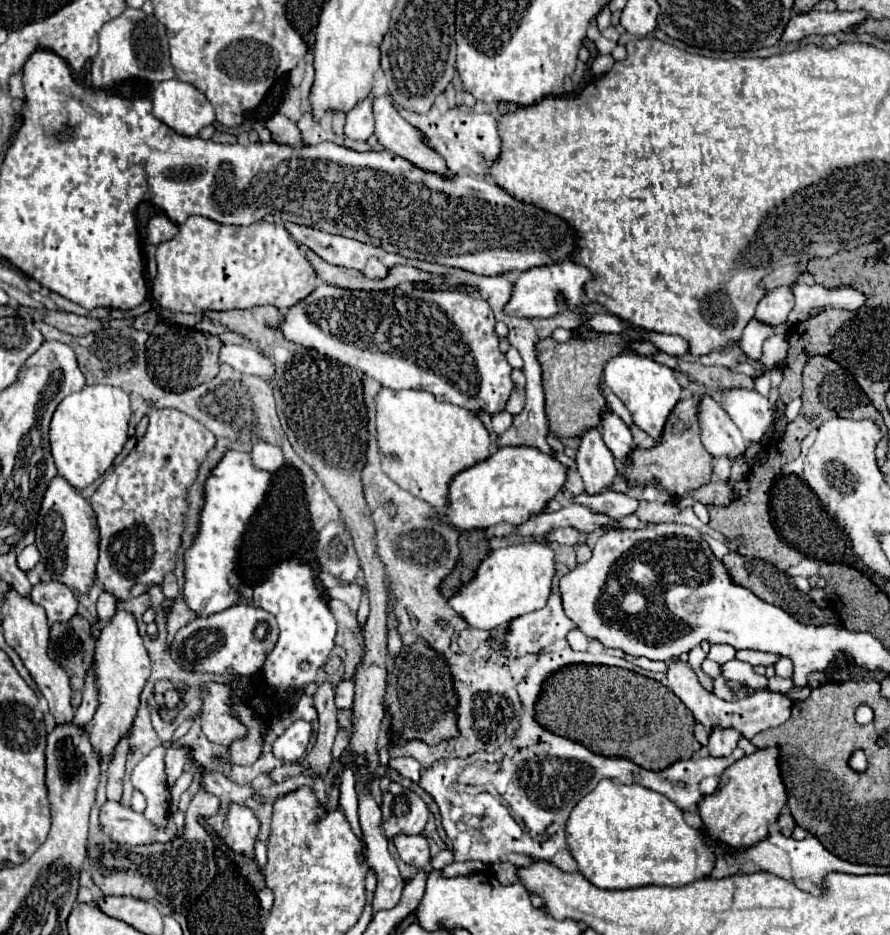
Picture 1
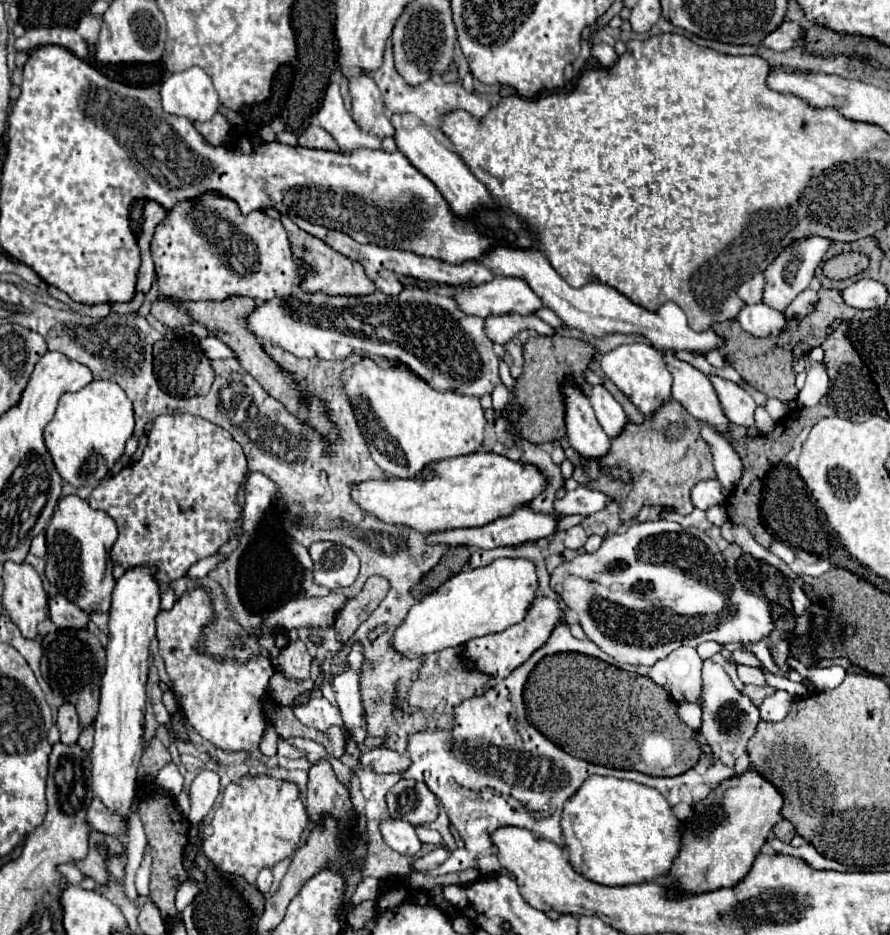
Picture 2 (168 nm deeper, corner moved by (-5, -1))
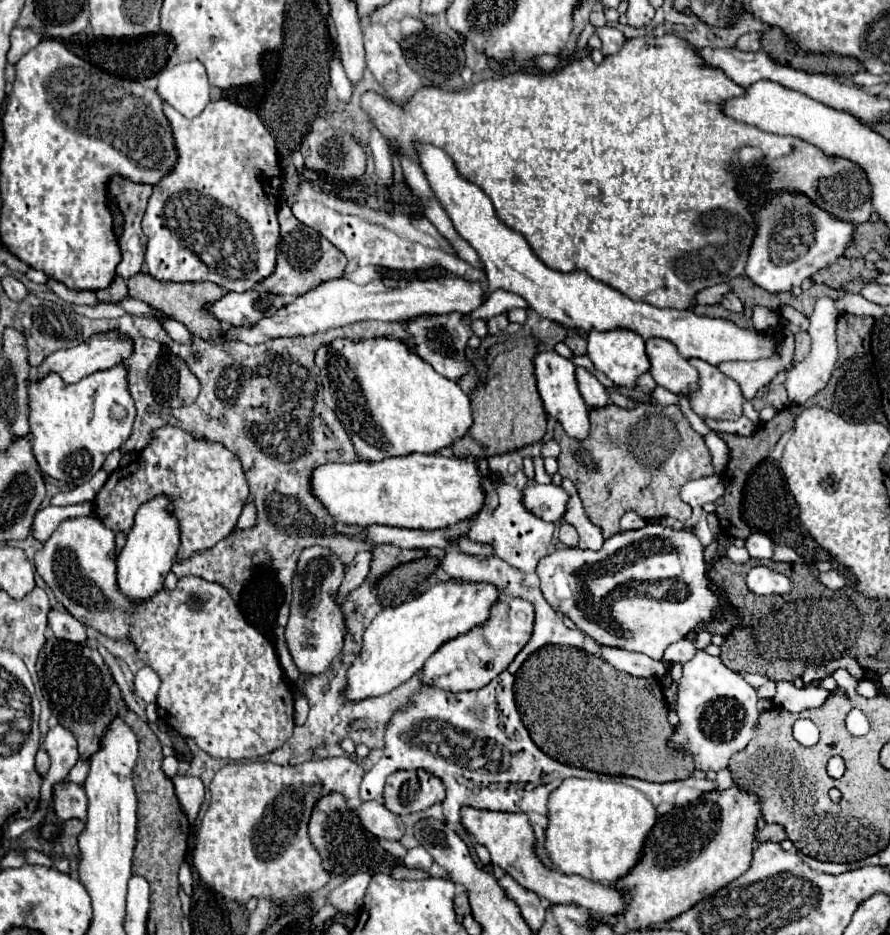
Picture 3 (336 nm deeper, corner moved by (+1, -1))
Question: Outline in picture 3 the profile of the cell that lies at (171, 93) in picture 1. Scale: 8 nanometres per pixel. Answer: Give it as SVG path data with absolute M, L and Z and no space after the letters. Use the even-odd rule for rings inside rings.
M200 61L180 63L158 75L160 97L184 117L198 117L210 101L210 85Z

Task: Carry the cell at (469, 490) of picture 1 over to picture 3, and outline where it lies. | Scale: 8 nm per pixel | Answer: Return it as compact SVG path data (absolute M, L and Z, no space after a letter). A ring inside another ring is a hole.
M412 453L408 457L390 457L380 463L328 463L312 473L312 493L322 501L322 505L332 513L336 521L354 523L360 527L368 525L388 525L404 529L444 529L456 525L458 521L472 519L484 507L484 483L490 479L490 471L482 475L478 463L470 457L444 457L444 455L420 455Z

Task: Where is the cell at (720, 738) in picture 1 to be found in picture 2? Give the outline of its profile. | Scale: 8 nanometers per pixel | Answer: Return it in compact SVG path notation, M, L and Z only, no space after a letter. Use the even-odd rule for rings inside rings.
M706 659L702 665L702 697L700 697L700 709L702 709L702 725L700 733L708 741L708 745L714 751L714 757L720 759L724 765L734 767L736 759L746 751L748 739L756 733L756 727L760 723L758 707L740 693L730 675L724 671L722 665Z

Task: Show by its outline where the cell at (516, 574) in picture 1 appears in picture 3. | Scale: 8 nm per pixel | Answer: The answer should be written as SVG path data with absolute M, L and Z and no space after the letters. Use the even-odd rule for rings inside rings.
M446 579L420 591L398 607L386 607L364 633L362 651L348 669L346 697L350 701L360 701L364 697L390 693L420 671L424 661L446 641L482 627L490 619L492 605L500 601L500 595L502 591L494 583Z

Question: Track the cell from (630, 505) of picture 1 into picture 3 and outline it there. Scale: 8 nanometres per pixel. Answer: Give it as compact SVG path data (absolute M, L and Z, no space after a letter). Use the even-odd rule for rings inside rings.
M532 483L524 489L524 505L544 521L558 521L568 509L570 495L558 485Z

